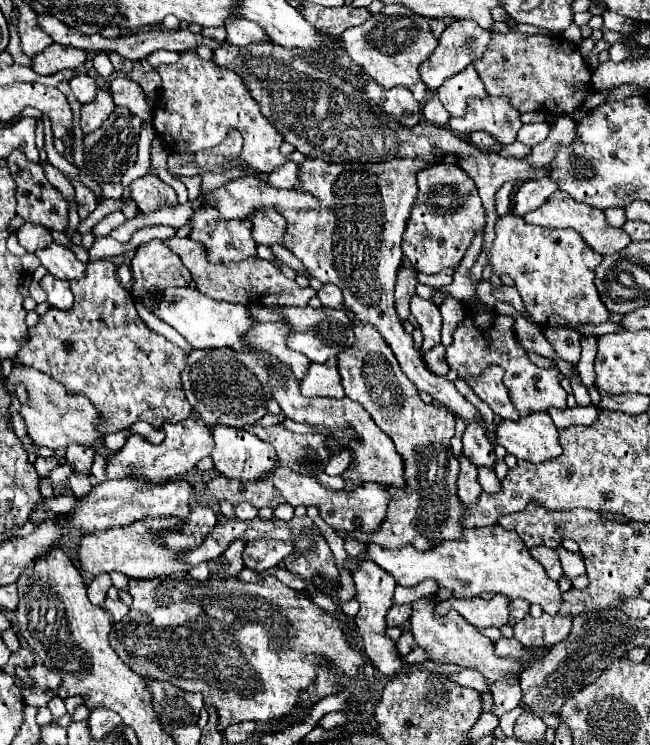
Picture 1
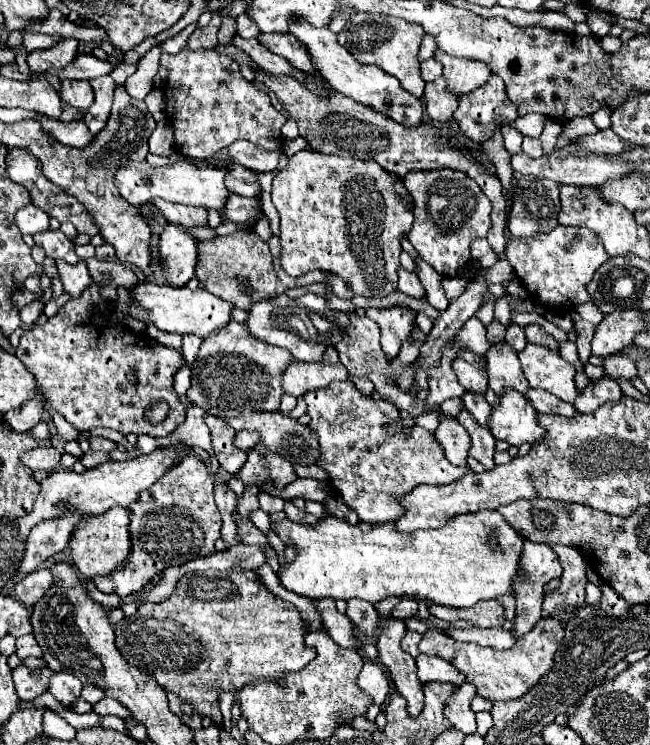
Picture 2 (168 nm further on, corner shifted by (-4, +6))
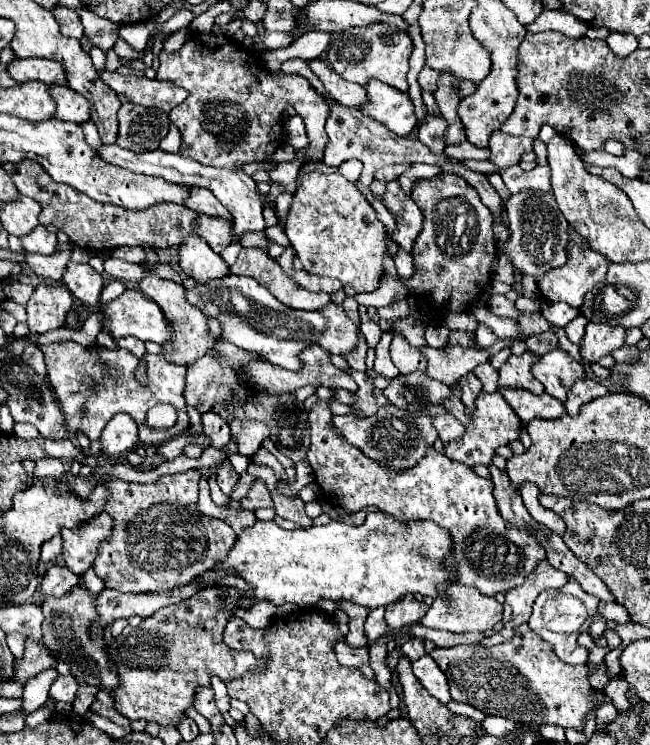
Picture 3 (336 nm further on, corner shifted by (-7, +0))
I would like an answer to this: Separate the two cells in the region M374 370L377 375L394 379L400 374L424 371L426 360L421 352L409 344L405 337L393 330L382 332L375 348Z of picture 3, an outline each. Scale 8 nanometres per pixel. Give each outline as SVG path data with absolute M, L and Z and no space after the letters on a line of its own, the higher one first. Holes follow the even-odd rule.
M389 330L380 334L380 340L375 348L377 356L375 357L374 370L377 375L386 379L394 379L400 376L400 371L393 364L390 358L390 347L396 332Z
M396 333L393 337L390 347L390 358L393 364L397 366L400 374L411 374L414 371L424 371L426 360L421 352L409 344L405 337Z

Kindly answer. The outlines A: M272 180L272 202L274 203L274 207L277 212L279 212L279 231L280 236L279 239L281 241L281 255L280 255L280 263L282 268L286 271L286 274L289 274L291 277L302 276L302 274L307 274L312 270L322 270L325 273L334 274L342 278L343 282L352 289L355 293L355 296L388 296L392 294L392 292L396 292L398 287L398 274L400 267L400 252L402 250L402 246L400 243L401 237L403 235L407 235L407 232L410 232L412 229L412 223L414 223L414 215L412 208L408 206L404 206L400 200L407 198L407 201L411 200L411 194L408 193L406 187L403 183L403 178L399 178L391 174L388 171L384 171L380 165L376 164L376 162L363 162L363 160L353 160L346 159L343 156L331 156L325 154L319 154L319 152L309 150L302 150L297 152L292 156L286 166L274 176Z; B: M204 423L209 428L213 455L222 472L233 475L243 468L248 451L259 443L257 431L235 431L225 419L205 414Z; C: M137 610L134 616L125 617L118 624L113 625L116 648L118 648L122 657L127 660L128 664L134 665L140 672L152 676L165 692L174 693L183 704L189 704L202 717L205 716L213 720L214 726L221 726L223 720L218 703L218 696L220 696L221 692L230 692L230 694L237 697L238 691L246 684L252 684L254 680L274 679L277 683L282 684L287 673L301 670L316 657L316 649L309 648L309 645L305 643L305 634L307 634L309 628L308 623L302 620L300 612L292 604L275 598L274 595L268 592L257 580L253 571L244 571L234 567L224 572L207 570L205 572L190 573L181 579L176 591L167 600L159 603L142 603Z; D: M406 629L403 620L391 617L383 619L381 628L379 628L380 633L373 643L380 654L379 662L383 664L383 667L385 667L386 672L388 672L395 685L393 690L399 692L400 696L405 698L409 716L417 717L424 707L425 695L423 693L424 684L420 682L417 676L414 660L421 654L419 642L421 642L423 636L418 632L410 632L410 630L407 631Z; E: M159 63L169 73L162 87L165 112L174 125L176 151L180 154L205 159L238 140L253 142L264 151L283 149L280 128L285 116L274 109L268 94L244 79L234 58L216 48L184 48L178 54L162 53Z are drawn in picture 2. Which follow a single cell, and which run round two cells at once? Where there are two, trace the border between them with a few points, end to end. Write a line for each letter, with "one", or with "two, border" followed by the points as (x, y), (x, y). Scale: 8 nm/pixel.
A: one
B: two, border (235, 431), (233, 442), (247, 451)
C: one
D: two, border (407, 631), (401, 638), (400, 647), (414, 658)
E: one

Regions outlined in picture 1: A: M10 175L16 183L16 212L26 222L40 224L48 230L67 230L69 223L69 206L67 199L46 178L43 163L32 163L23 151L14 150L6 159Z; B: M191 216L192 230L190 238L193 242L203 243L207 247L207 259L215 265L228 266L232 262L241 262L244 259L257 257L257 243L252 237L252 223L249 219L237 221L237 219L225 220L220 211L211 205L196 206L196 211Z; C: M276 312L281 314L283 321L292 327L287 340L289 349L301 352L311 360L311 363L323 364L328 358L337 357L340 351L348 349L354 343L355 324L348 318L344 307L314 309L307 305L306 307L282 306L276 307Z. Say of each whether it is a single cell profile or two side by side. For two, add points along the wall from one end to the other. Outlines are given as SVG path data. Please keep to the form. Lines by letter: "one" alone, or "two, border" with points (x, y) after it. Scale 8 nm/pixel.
A: one
B: one
C: one

